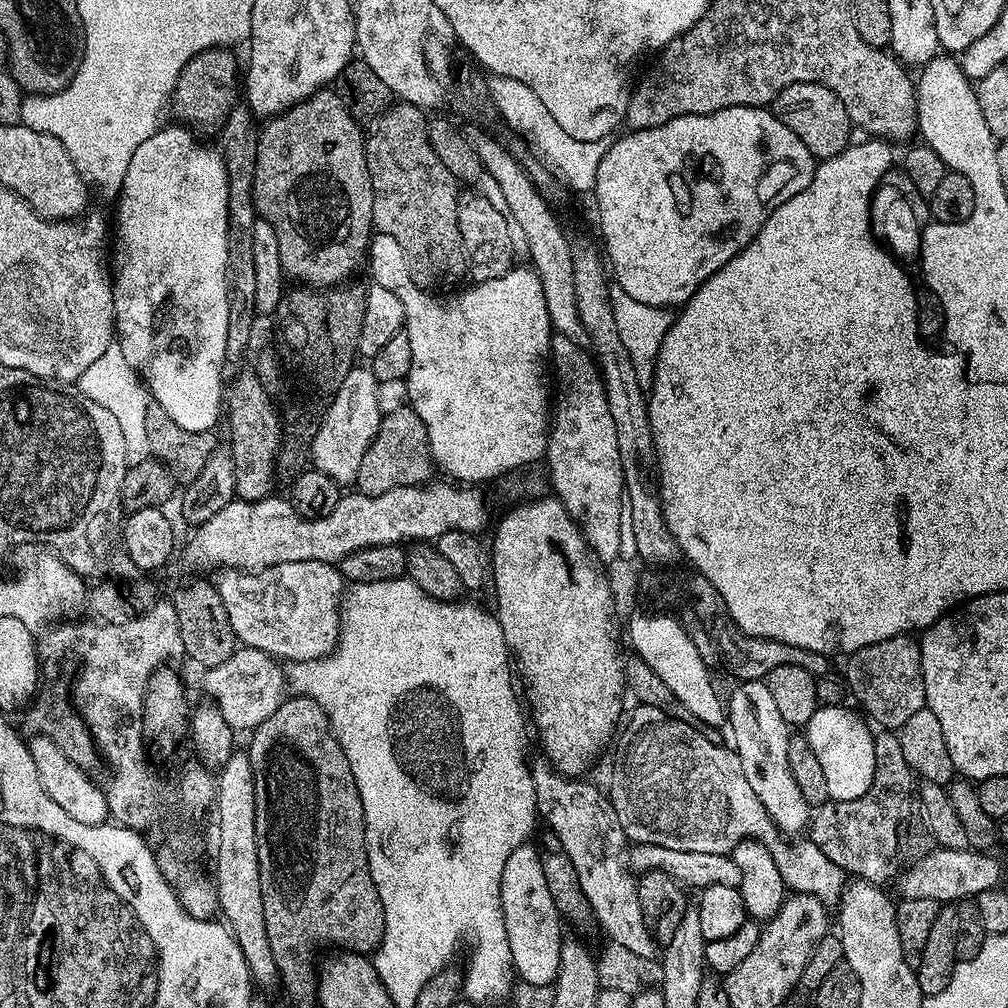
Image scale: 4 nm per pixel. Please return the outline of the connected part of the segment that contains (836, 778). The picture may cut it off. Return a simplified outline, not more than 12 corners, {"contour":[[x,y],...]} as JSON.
{"contour":[[820,706],[806,725],[829,801],[862,798],[876,765],[869,721]]}

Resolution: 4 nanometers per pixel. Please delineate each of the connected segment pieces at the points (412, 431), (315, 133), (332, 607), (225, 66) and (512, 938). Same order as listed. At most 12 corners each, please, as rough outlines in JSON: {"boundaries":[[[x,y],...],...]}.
{"boundaries":[[[405,406],[382,416],[354,484],[366,495],[429,483],[426,426]],[[321,90],[259,129],[252,201],[289,281],[372,243],[365,133]],[[336,564],[214,580],[237,641],[279,661],[340,639]],[[211,48],[184,67],[175,119],[218,130],[238,104],[235,51]],[[535,843],[506,858],[500,901],[515,975],[551,985],[562,917]]]}

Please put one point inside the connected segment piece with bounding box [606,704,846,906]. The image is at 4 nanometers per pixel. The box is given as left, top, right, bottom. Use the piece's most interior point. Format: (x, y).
(671, 786)

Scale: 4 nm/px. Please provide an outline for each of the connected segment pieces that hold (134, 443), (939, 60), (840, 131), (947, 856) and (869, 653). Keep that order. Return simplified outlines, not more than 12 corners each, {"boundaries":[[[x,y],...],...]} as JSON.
{"boundaries":[[[118,342],[78,387],[106,406],[126,438],[129,465],[149,459],[144,381]],[[932,57],[916,82],[917,131],[949,171],[960,144],[998,144],[959,61]],[[798,82],[770,110],[817,161],[838,155],[854,125],[834,90]],[[933,847],[907,865],[900,896],[971,900],[1000,888],[987,851]],[[919,639],[862,646],[847,691],[884,730],[926,707]]]}

